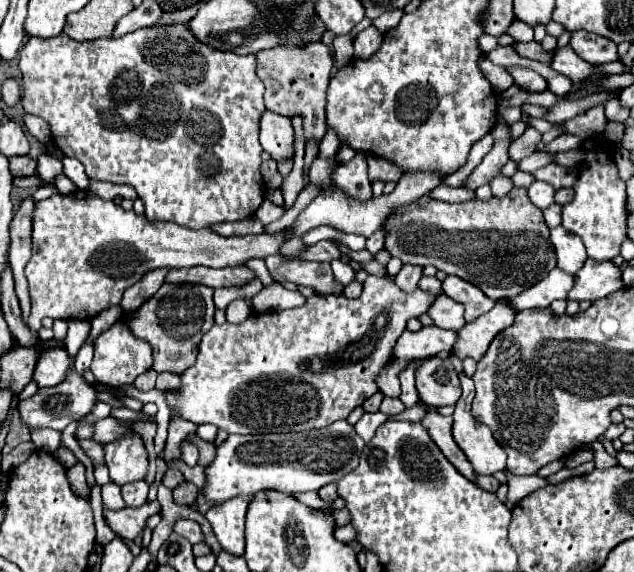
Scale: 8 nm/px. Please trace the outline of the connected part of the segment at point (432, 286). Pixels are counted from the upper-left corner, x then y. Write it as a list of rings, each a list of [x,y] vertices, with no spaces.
[[[422,276],[422,280],[418,282],[418,286],[424,292],[432,294],[432,296],[440,296],[442,294],[442,284],[440,284],[440,280],[436,276]]]

